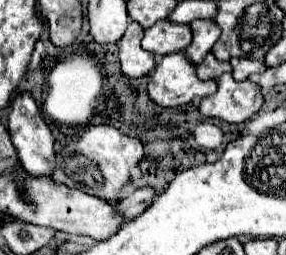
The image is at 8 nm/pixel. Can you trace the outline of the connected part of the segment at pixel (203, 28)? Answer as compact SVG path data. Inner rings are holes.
M212 19L192 21L190 27L192 27L192 43L184 53L194 65L198 65L198 63L202 63L206 53L214 47L214 43L218 41L220 27L216 27L216 21L212 21Z

